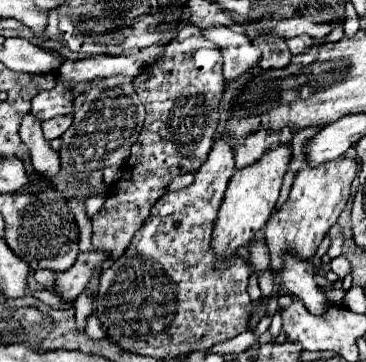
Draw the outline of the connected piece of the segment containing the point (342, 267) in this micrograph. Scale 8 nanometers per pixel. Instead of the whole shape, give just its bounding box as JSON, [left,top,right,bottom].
[330,255,350,280]

